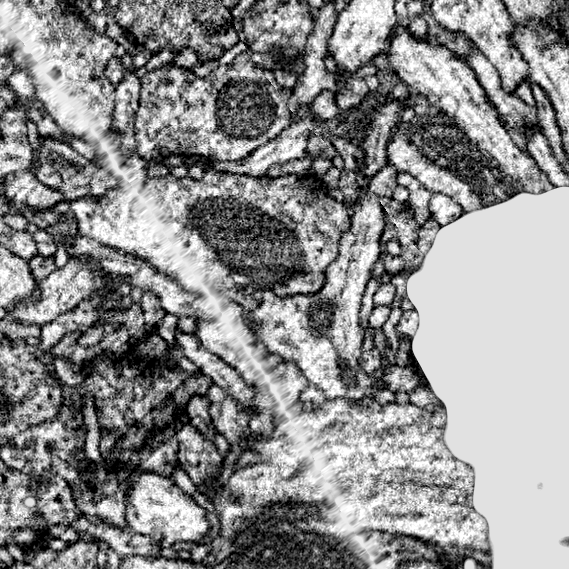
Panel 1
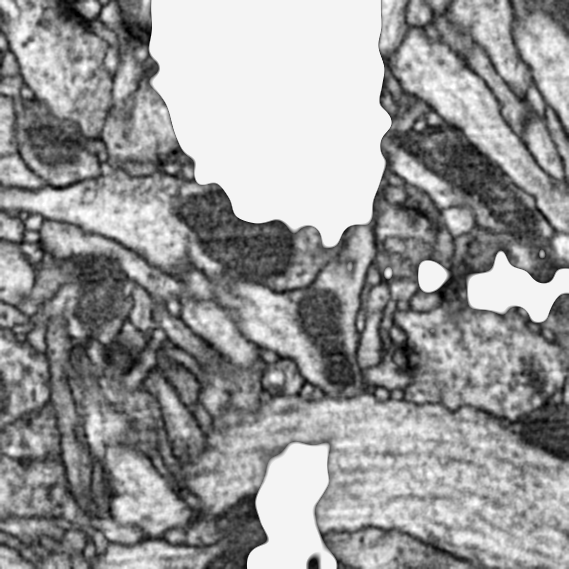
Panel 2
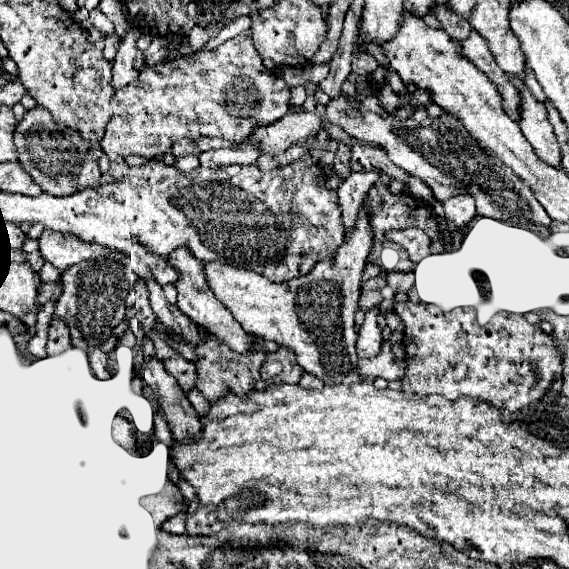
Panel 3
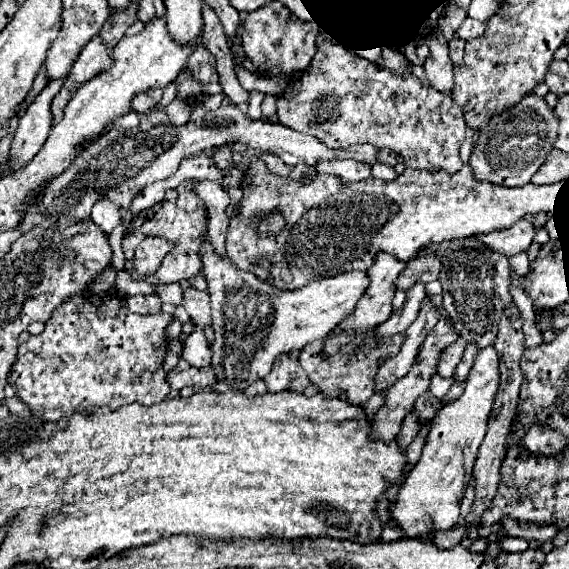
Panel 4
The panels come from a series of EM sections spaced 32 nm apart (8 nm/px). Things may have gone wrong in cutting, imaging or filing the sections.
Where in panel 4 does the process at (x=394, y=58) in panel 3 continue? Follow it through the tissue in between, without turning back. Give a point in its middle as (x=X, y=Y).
(x=151, y=59)

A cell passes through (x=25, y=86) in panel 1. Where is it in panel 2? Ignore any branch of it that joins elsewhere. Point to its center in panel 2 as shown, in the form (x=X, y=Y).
(x=10, y=67)

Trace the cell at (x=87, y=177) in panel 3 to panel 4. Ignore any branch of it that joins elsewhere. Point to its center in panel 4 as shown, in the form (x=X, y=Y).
(x=512, y=146)

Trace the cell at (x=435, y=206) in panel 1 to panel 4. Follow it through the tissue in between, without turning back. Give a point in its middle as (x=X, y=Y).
(x=104, y=213)

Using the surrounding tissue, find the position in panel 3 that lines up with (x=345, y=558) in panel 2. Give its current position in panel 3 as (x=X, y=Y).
(x=344, y=549)

